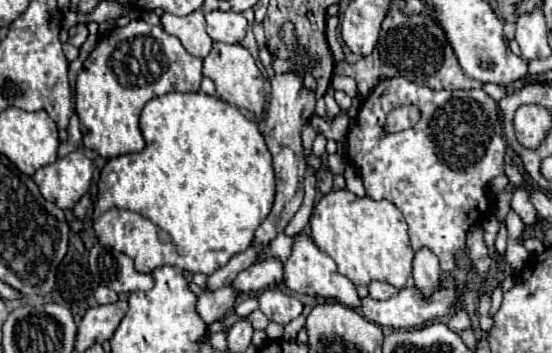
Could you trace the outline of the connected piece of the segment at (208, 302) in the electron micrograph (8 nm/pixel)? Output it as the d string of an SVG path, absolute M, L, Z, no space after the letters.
M232 285L220 287L216 291L208 289L198 297L198 307L196 309L200 311L200 317L210 325L210 323L222 319L228 311L232 311L236 295L238 295L238 291Z

